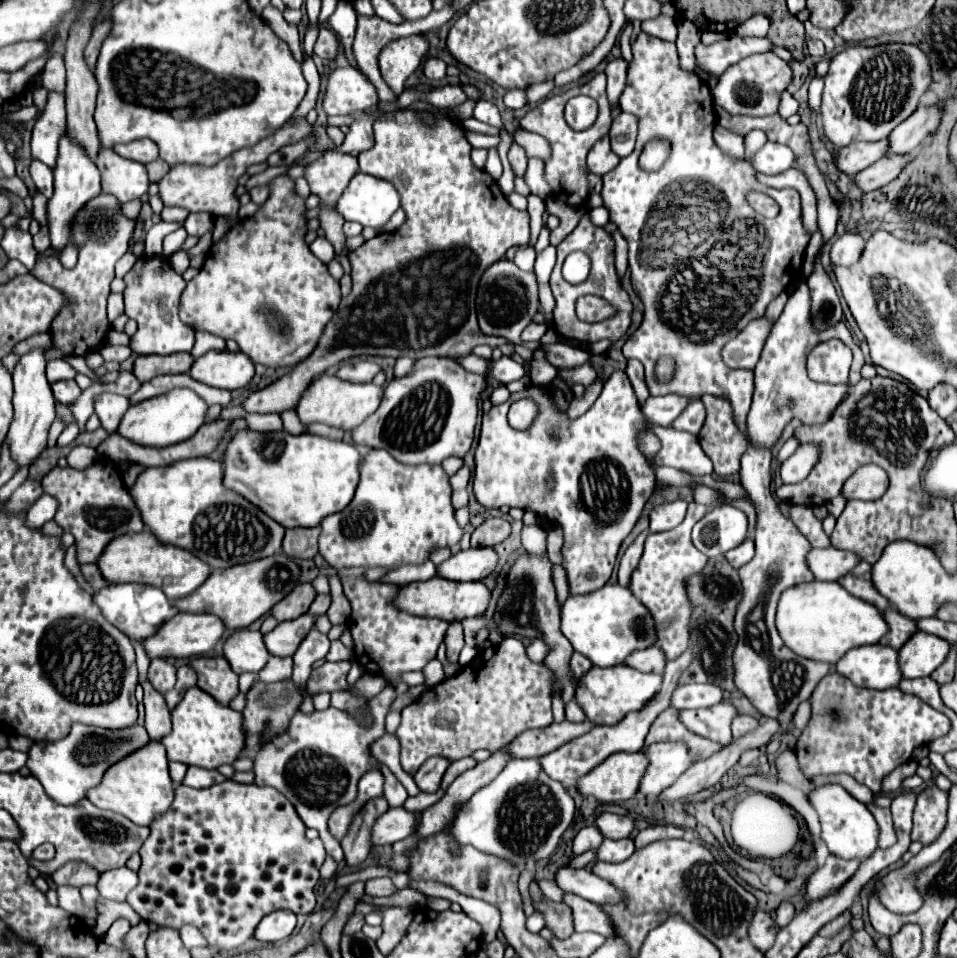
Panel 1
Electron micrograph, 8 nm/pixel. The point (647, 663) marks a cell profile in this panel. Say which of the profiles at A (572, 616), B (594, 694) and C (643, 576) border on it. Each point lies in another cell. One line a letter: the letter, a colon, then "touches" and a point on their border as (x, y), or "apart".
A: touches (638, 650)
B: touches (641, 671)
C: touches (662, 651)

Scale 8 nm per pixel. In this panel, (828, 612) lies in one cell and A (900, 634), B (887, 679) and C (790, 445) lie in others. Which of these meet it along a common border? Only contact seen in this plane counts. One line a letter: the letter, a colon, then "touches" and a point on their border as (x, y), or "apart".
A: touches (887, 627)
B: touches (851, 648)
C: apart

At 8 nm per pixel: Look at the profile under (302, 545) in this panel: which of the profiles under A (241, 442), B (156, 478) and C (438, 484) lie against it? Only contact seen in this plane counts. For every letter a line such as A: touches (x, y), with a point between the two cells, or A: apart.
A: touches (302, 526)
B: touches (282, 540)
C: touches (318, 538)

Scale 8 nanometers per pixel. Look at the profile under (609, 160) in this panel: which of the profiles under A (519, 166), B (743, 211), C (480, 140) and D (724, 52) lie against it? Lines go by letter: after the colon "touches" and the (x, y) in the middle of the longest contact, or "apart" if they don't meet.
A: apart
B: touches (612, 169)
C: apart
D: apart

